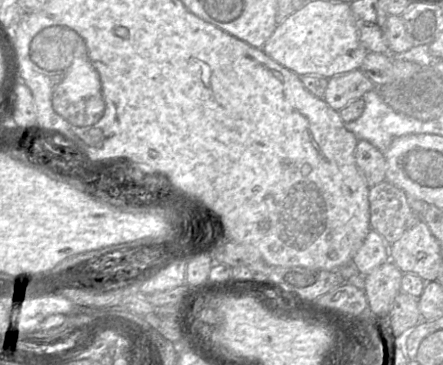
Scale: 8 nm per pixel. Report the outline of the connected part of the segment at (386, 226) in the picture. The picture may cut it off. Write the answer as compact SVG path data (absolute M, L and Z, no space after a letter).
M384 180L369 188L370 226L392 245L406 230L411 211L404 191Z

